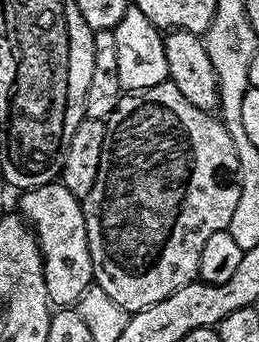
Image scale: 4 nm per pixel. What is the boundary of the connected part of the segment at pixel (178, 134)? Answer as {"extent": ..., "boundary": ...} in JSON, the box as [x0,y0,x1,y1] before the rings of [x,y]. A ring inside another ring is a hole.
{"extent":[81,80,242,312],"boundary":[[[167,80],[152,88],[123,93],[110,117],[105,119],[105,124],[106,135],[100,156],[100,168],[96,172],[96,184],[92,184],[92,192],[88,192],[88,196],[81,199],[84,228],[88,232],[88,252],[92,256],[93,285],[104,288],[104,292],[108,292],[108,296],[112,300],[116,300],[116,304],[120,304],[120,308],[133,312],[148,308],[152,304],[160,304],[160,300],[164,300],[164,296],[172,296],[172,292],[176,292],[176,288],[184,288],[184,284],[198,278],[200,252],[204,252],[204,244],[214,233],[230,228],[232,212],[236,212],[236,204],[240,200],[242,173],[236,144],[225,126],[211,111],[196,108],[196,104],[189,102],[180,93],[180,88],[176,88],[176,84],[172,81]]]}

